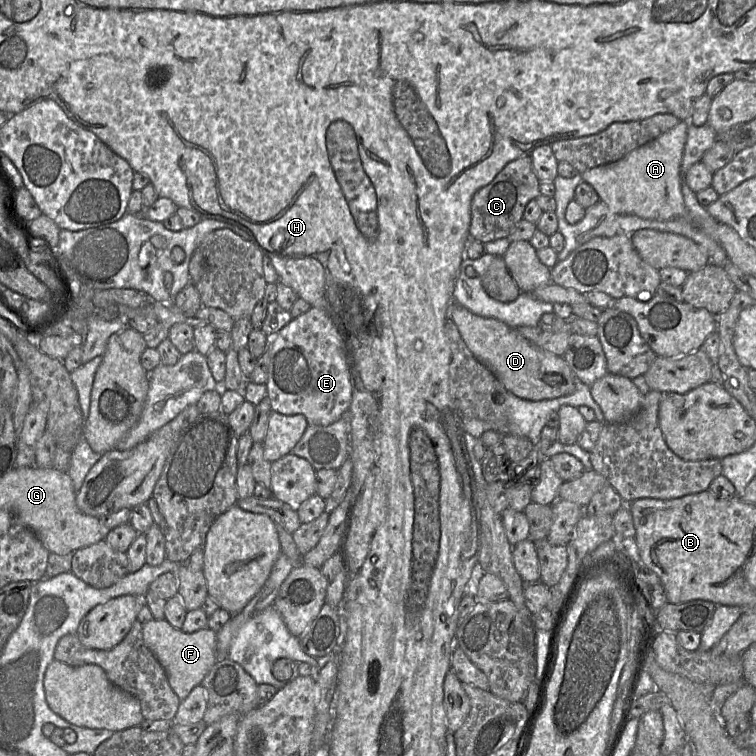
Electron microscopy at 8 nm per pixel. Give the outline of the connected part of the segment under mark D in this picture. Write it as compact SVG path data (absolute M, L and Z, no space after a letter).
M455 301L449 306L448 318L455 323L473 355L494 373L508 392L525 400L541 401L575 391L575 375L565 359L526 339L518 328L495 318L476 315Z

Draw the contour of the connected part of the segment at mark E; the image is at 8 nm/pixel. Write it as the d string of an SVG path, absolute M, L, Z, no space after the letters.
M311 307L271 337L268 345L268 380L265 385L273 412L301 414L307 419L308 425L328 426L348 414L353 395L348 357L344 341L325 311Z

